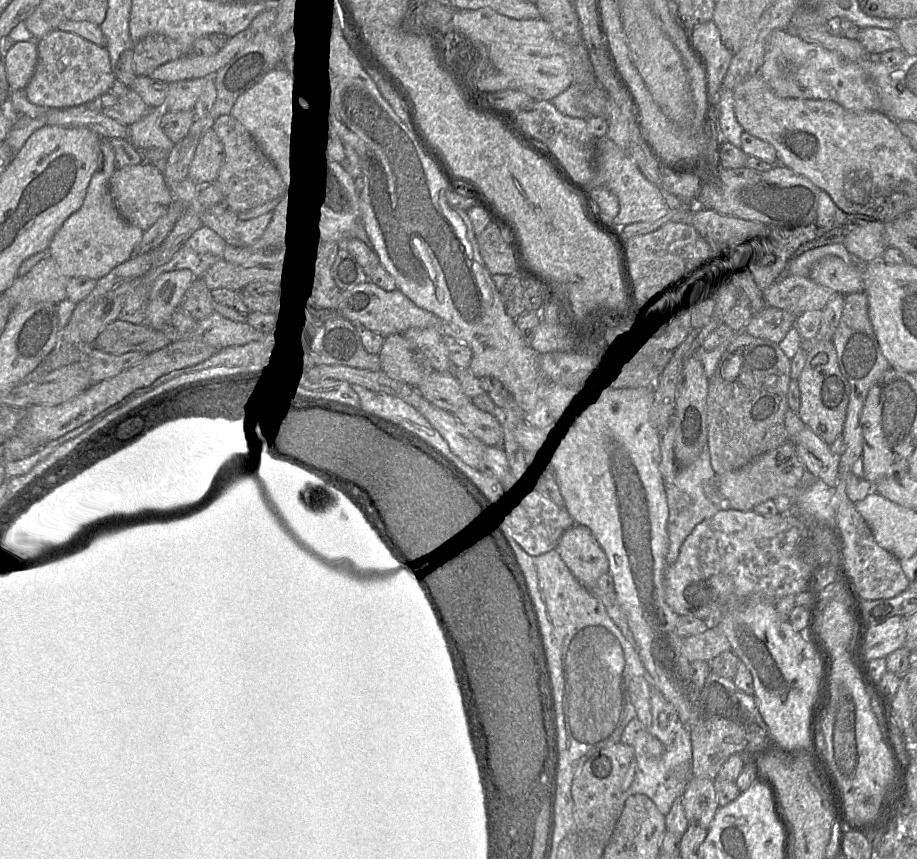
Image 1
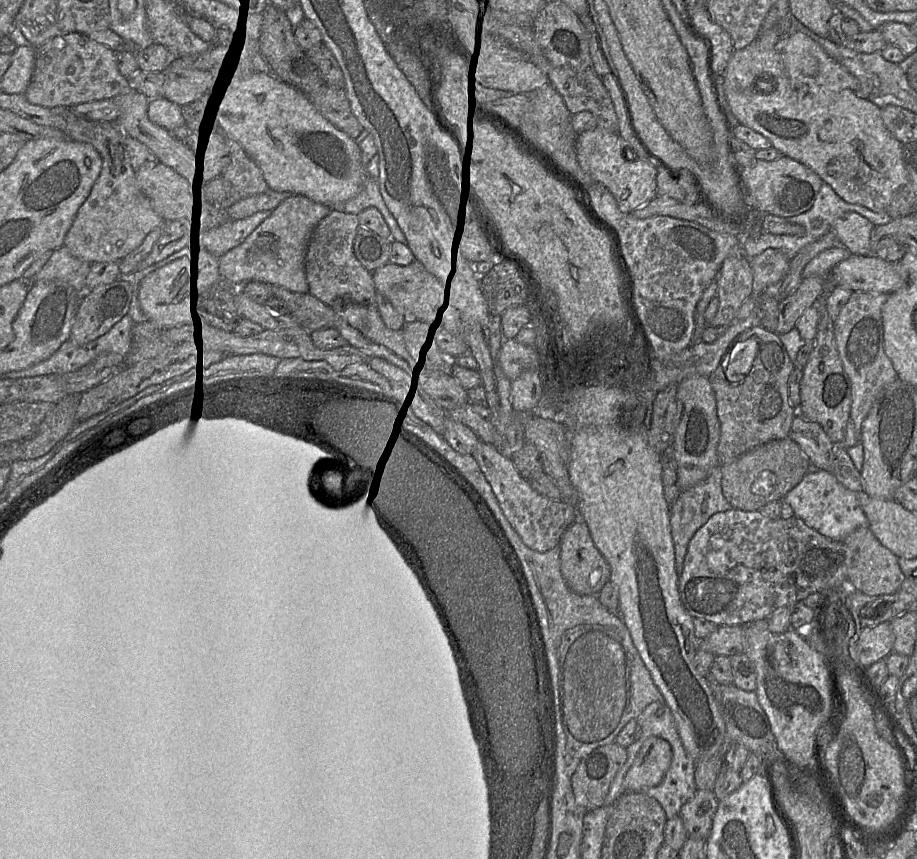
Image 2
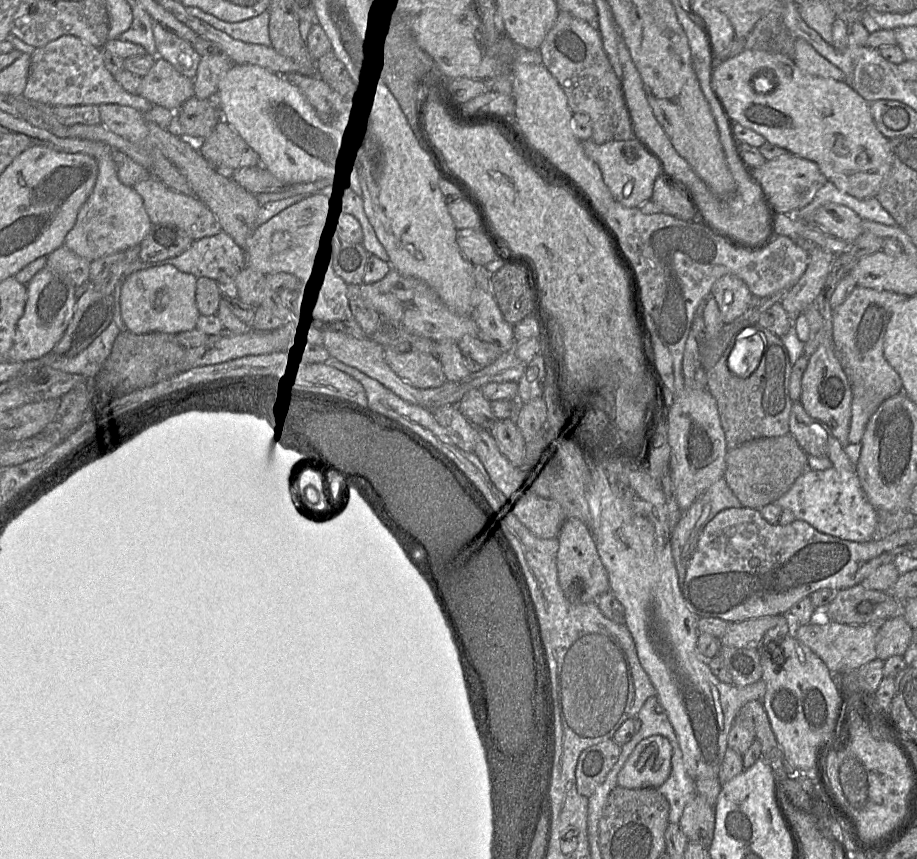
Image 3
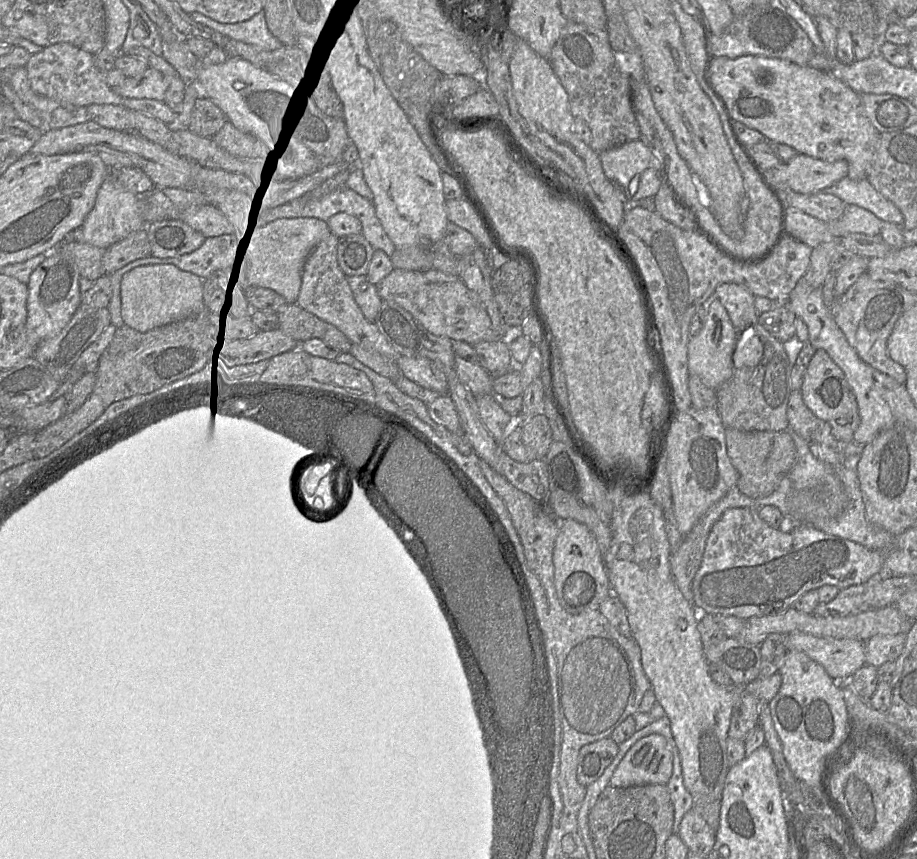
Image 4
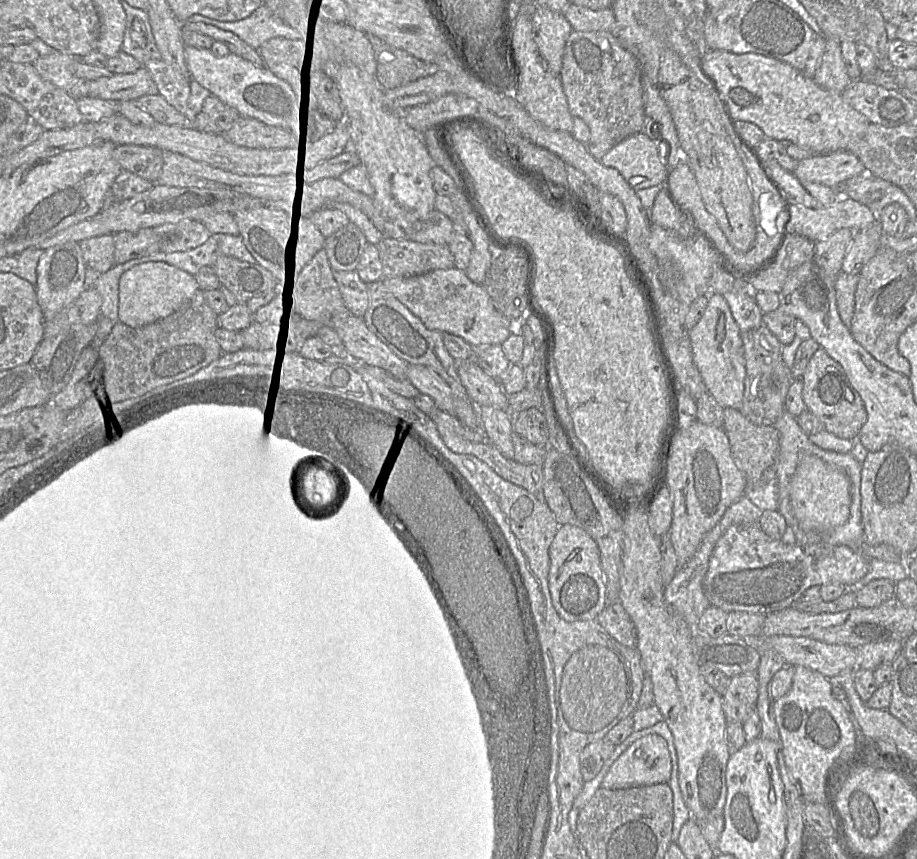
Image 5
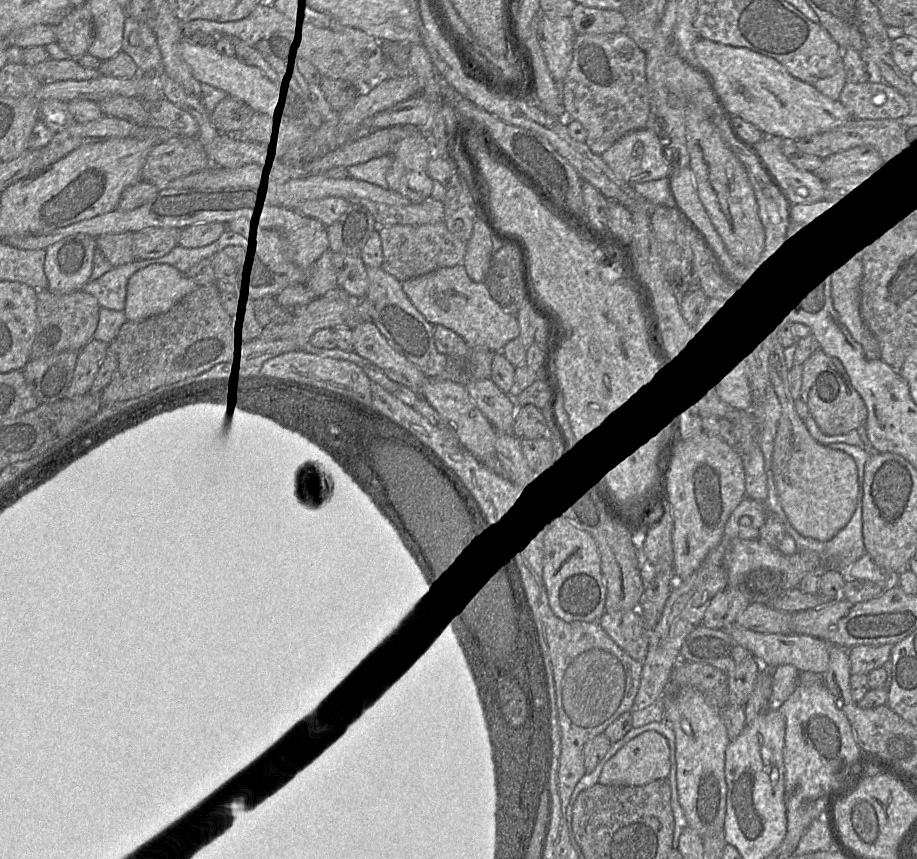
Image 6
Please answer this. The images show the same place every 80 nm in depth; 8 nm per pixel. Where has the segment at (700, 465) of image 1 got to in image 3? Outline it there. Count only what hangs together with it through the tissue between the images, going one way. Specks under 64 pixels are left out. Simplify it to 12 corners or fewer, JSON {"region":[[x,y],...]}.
{"region":[[721,478],[682,512],[671,531],[680,587],[707,523],[741,507]]}

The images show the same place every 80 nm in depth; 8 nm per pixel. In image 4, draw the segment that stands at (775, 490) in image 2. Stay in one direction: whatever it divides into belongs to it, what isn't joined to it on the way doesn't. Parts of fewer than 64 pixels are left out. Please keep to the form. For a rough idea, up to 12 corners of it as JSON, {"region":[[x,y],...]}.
{"region":[[726,428],[736,487],[772,494],[796,463],[788,431]]}

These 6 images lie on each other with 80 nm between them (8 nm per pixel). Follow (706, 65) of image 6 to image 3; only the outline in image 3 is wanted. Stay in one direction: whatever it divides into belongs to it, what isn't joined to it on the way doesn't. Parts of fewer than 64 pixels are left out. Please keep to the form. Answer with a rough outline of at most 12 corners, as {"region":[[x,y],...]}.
{"region":[[766,48],[714,64],[732,122],[877,196],[889,139],[845,81]]}

